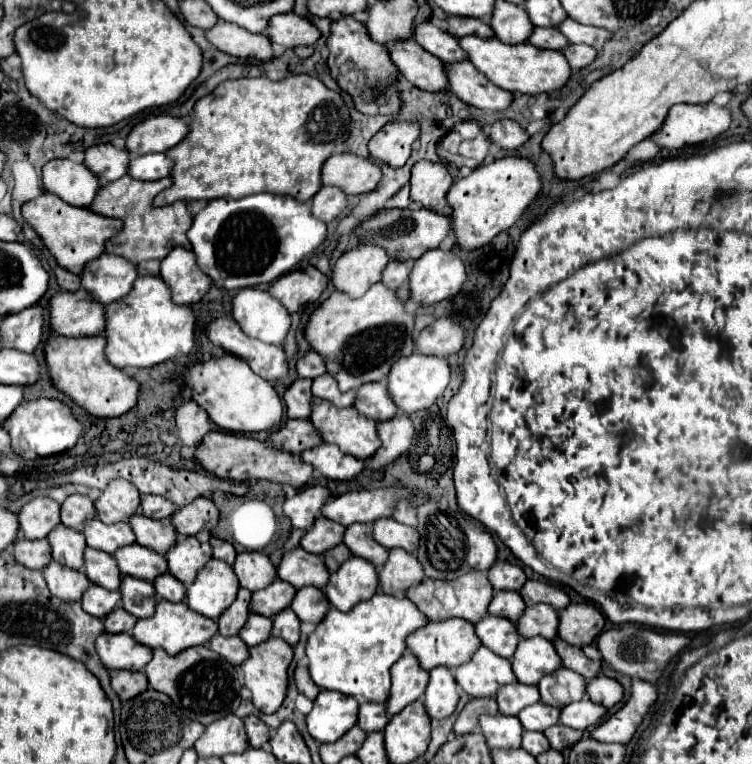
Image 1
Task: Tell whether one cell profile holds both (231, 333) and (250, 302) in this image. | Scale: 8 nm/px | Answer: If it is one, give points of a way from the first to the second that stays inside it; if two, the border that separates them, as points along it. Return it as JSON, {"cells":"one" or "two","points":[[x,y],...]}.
{"cells":"two","points":[[230,316],[235,319],[235,322],[239,324],[243,332],[247,333],[247,336],[267,344],[282,345]]}

